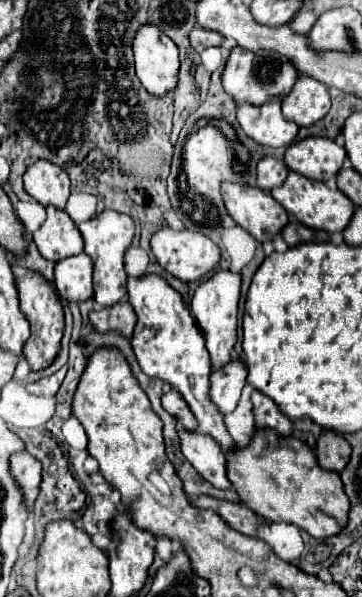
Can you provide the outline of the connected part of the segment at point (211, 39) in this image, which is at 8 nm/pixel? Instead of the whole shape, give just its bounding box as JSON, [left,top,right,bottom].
[190,26,224,52]

